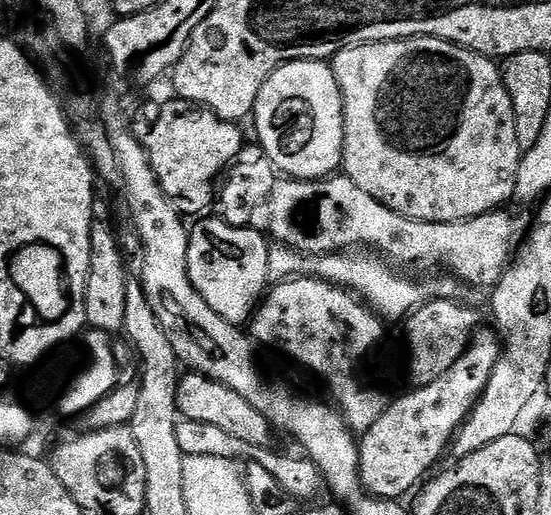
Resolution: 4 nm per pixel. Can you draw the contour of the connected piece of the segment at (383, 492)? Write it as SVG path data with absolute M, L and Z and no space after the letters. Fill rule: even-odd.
M490 327L479 328L471 336L464 355L460 355L460 359L456 359L456 363L452 363L452 367L448 367L448 371L444 371L440 379L432 379L432 383L411 388L409 390L411 393L406 393L395 402L393 400L387 404L384 415L380 415L380 419L367 433L361 434L358 441L360 455L358 473L362 476L365 492L383 499L402 499L414 484L417 486L431 472L429 469L448 453L458 430L470 418L471 411L486 392L486 388L490 386L491 379L496 376L498 362L503 356L504 349L497 332Z

